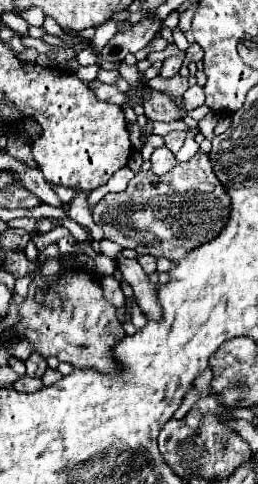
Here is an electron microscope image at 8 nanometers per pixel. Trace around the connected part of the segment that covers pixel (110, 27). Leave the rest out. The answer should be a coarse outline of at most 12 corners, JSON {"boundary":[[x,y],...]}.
{"boundary":[[106,21],[94,35],[94,53],[118,31],[116,21]]}

